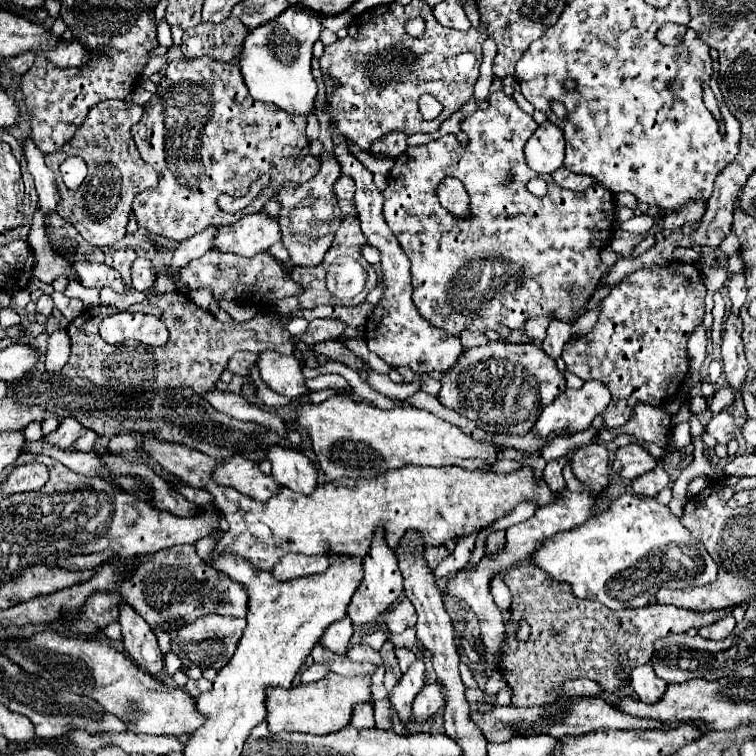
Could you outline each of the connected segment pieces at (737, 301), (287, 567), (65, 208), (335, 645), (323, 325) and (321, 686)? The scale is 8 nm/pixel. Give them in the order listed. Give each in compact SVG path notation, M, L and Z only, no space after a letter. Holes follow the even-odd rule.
M733 275L729 281L727 281L727 291L729 291L729 297L731 297L731 303L733 303L733 315L739 315L739 309L741 305L745 303L745 275Z
M289 553L277 563L277 567L273 569L273 577L277 581L291 581L297 577L325 573L325 569L329 569L329 557L327 555Z
M113 99L113 101L101 101L101 105L95 105L95 109L89 111L87 121L81 123L81 129L73 135L73 141L67 141L57 153L49 153L45 157L47 165L57 175L57 189L59 189L59 203L57 213L71 223L85 241L91 245L103 249L107 245L115 245L125 235L125 225L131 215L131 203L133 199L145 191L157 185L159 173L145 161L141 161L135 141L131 137L131 127L141 119L143 107L135 105L131 101ZM71 155L81 155L89 167L87 179L81 183L79 189L71 191L65 187L59 165Z
M345 617L345 619L329 625L329 629L321 637L321 645L331 649L333 653L341 655L347 651L351 635L353 635L353 623L349 621L349 617Z
M313 319L307 327L307 331L303 335L299 335L301 341L315 345L319 341L327 341L327 339L339 339L343 335L343 331L347 329L347 325L343 321L333 321L333 319Z
M327 673L321 681L299 685L293 689L269 689L267 691L267 721L271 733L281 731L299 731L299 733L313 733L325 735L339 731L349 725L353 709L357 703L371 703L371 675L357 675L357 677L341 677L337 673Z

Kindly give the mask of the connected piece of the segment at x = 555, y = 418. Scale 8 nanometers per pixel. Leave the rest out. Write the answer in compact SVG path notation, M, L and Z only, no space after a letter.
M587 381L581 389L567 389L547 405L531 431L539 437L585 431L609 401L611 393L601 381Z

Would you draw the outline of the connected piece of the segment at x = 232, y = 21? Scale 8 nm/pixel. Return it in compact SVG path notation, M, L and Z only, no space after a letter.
M227 17L221 23L201 21L199 25L183 33L181 51L187 59L207 55L217 61L231 61L237 59L241 41L247 35L247 31L249 29L235 17Z

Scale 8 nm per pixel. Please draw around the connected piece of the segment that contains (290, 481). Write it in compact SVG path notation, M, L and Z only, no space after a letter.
M273 445L267 453L267 461L271 461L271 475L279 485L299 493L311 493L317 487L317 469L301 451Z

